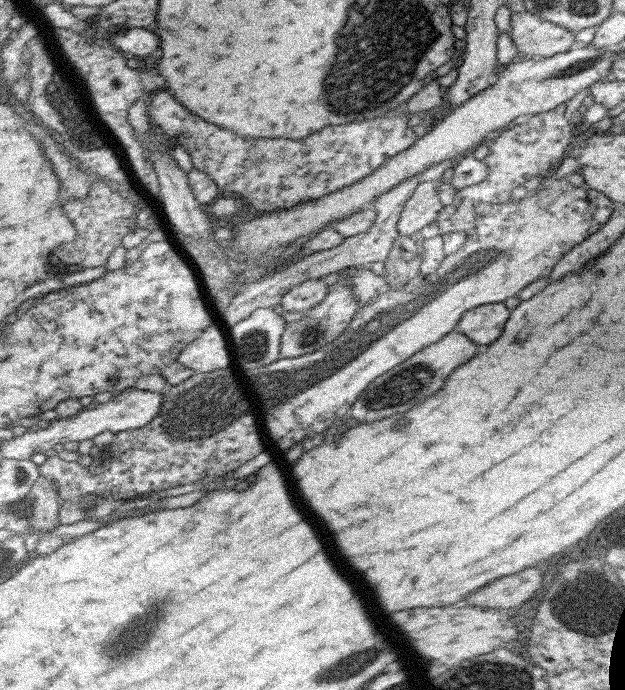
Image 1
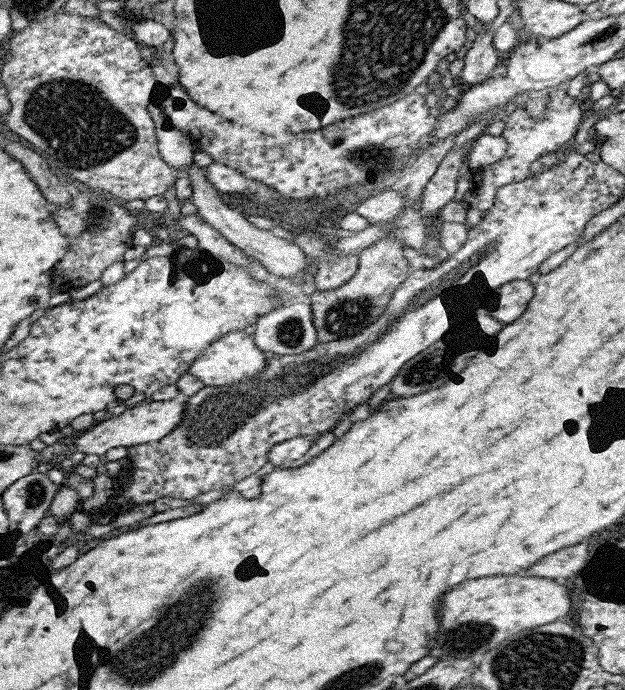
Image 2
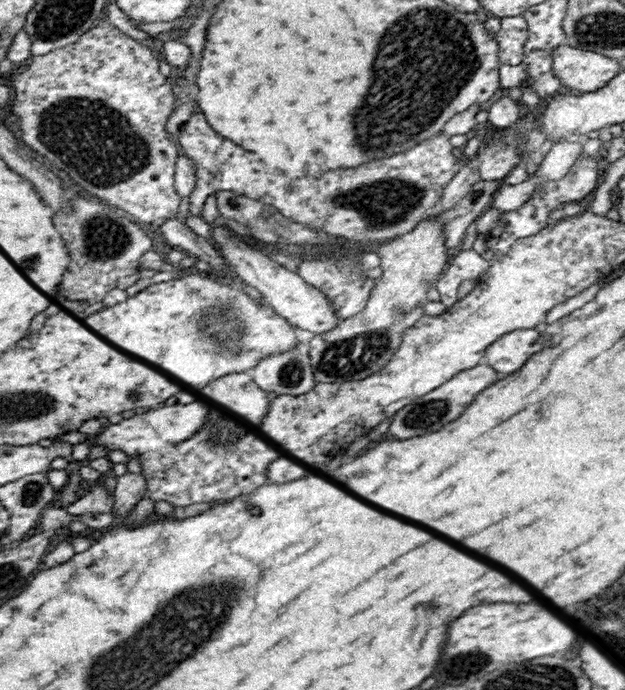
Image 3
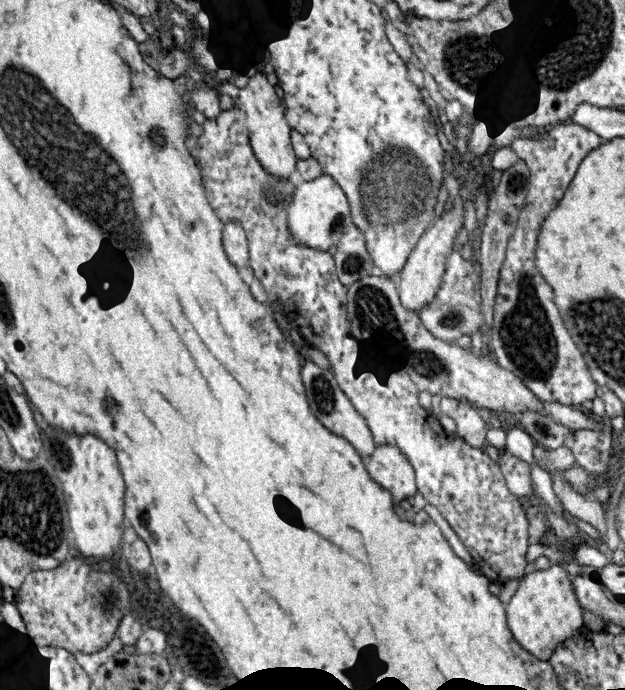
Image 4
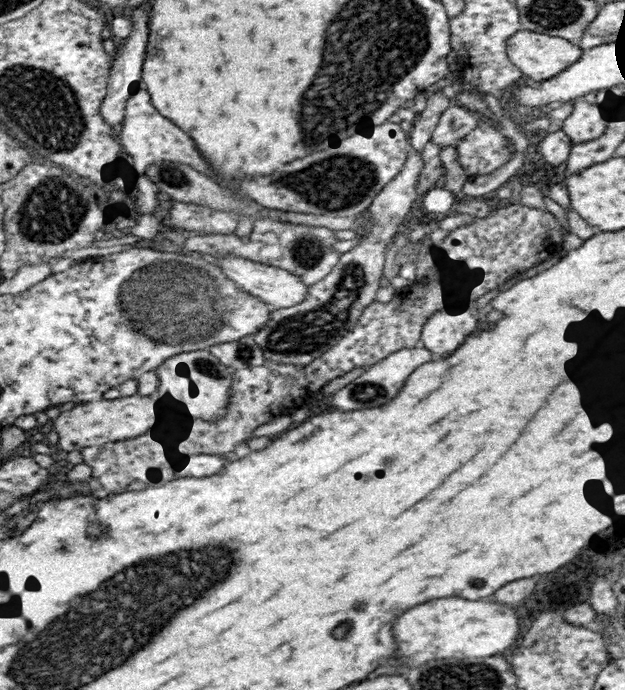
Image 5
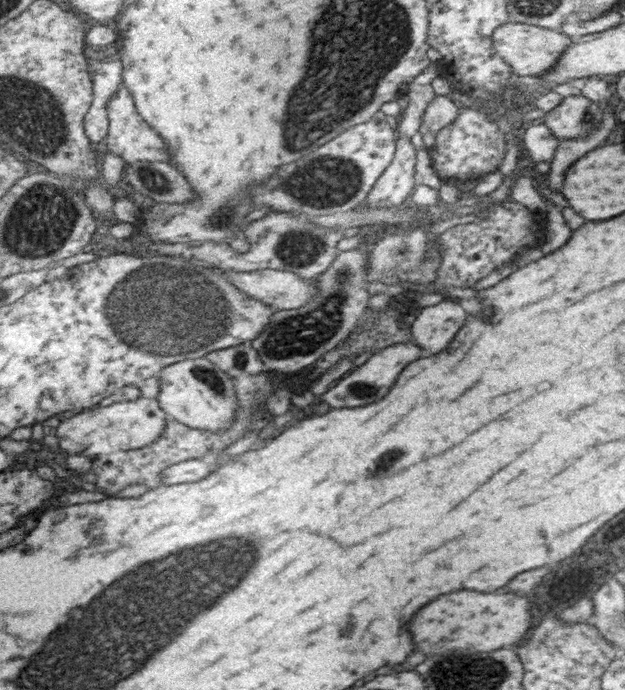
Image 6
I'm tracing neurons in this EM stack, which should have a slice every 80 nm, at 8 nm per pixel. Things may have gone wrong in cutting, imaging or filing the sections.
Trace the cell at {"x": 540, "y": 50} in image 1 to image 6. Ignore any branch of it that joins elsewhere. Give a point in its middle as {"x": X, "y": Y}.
{"x": 531, "y": 51}

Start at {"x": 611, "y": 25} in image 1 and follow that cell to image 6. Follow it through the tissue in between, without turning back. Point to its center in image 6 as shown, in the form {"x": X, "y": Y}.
{"x": 601, "y": 0}

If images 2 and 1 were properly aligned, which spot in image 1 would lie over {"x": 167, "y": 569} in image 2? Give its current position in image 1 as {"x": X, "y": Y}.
{"x": 149, "y": 556}

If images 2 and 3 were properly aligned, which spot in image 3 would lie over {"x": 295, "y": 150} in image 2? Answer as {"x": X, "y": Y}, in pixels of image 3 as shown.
{"x": 312, "y": 184}

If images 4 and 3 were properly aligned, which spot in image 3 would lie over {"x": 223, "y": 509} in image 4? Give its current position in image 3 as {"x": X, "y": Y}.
{"x": 526, "y": 528}

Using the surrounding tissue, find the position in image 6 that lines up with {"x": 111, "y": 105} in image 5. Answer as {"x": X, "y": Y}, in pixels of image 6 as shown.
{"x": 95, "y": 114}

